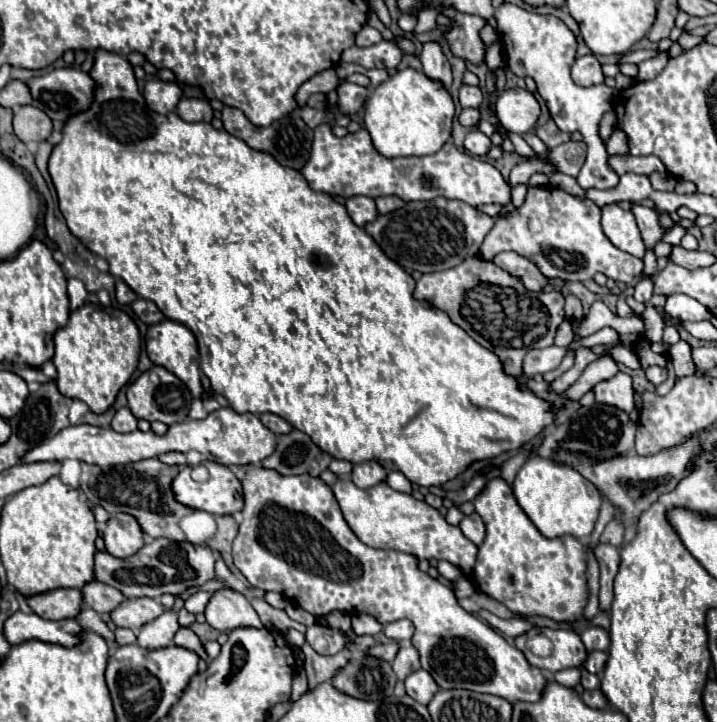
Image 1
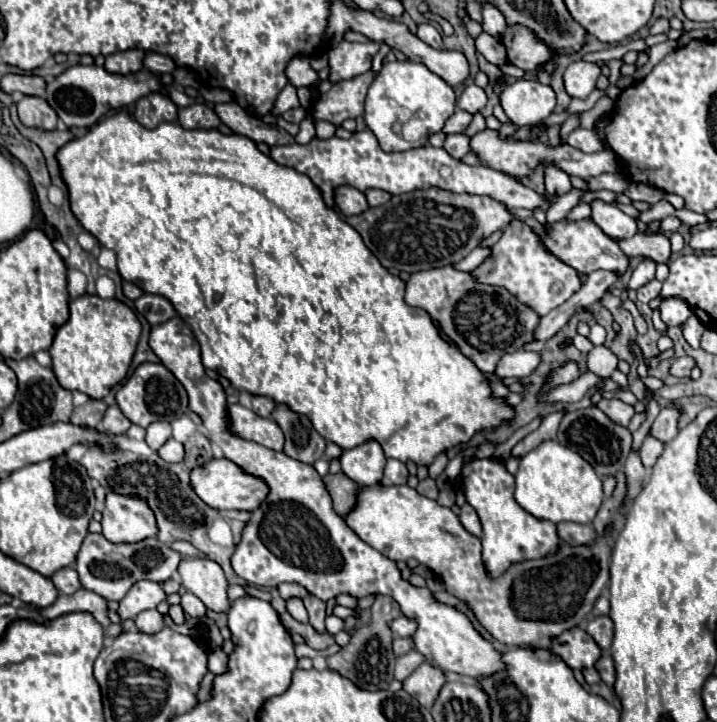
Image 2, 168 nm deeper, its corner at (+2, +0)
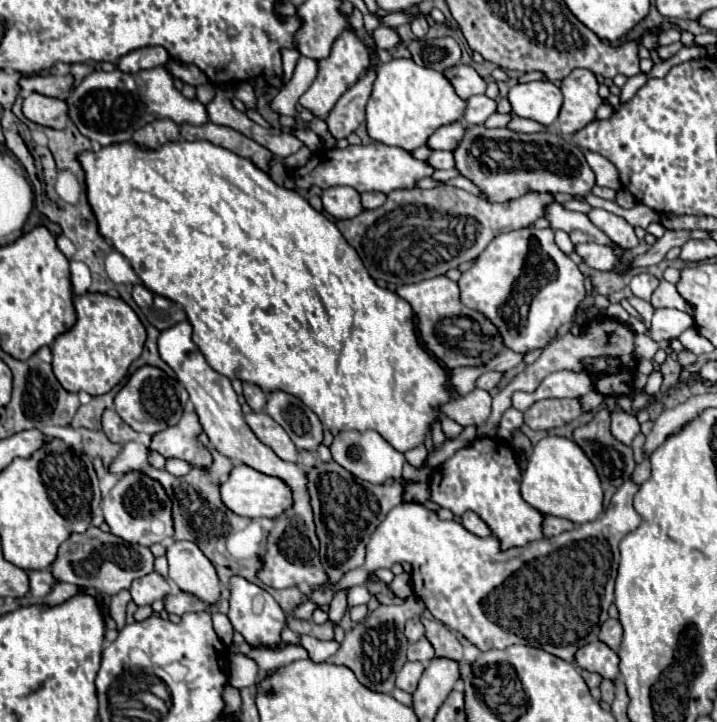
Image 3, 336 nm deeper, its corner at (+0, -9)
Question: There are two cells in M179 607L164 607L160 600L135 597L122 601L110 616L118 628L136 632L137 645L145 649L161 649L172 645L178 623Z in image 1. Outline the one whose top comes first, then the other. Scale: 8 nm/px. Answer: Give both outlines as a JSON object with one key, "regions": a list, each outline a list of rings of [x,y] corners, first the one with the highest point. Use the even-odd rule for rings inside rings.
{"regions":[[[[151,597],[126,598],[118,608],[111,611],[110,616],[118,628],[132,629],[137,633],[143,625],[159,617],[165,608],[160,600]]],[[[179,607],[165,608],[155,620],[139,628],[136,637],[137,645],[145,649],[161,649],[172,645],[175,633],[180,629],[178,623]]]]}

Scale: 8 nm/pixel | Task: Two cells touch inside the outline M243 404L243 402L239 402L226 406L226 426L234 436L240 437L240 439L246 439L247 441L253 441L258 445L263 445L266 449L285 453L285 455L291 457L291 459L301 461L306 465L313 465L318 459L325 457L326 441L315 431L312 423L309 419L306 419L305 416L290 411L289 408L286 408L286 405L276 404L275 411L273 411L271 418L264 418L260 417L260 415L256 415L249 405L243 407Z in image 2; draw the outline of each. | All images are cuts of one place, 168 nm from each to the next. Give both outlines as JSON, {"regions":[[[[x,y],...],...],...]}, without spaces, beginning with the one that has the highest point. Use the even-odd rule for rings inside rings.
{"regions":[[[[243,402],[226,406],[226,426],[234,436],[263,445],[266,449],[282,452],[284,433],[273,418],[256,415]]],[[[276,404],[271,418],[284,433],[282,453],[286,456],[306,465],[313,465],[325,457],[326,441],[305,416],[290,411],[286,405]]]]}

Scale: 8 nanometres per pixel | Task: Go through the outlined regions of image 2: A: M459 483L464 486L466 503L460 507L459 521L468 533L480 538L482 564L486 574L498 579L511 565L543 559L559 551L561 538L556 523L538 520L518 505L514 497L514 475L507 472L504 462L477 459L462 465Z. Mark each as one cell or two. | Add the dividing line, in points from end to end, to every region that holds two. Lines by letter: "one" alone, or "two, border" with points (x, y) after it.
A: two, border (466, 503), (478, 516), (481, 526), (480, 538)

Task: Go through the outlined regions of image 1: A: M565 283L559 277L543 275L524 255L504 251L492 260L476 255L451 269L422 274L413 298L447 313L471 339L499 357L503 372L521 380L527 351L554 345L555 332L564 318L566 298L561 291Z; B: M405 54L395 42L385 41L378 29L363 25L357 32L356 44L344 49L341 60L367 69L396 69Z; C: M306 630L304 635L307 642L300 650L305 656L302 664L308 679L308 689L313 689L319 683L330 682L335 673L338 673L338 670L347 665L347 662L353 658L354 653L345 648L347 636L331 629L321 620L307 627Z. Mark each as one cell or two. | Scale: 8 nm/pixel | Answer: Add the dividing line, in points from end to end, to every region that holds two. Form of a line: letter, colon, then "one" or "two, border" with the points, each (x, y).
A: two, border (492, 259), (500, 268), (515, 276), (528, 289), (541, 292), (550, 285), (560, 292)
B: two, border (383, 40), (368, 46), (356, 45)
C: two, border (307, 641), (316, 652), (322, 654), (335, 654), (339, 650), (345, 649)

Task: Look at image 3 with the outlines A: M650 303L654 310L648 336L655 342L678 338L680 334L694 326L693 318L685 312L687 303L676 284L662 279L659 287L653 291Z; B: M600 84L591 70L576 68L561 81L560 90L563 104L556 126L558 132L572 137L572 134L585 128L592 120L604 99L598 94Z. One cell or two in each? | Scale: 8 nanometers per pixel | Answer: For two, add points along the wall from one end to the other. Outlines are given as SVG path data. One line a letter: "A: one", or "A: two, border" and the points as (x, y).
A: two, border (656, 309), (658, 307), (674, 307), (684, 311)
B: one

